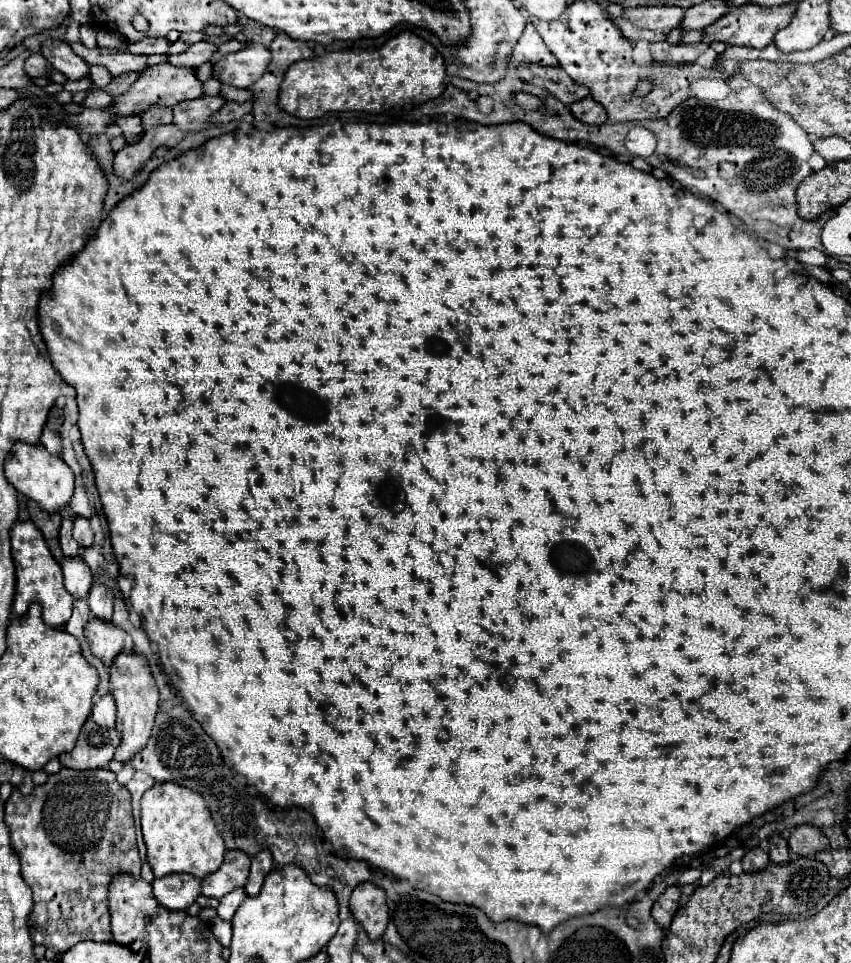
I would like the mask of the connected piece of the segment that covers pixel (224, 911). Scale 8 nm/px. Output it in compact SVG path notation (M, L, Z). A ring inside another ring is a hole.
M242 888L232 890L232 892L228 892L226 896L222 896L220 906L218 906L218 916L220 916L222 920L232 920L232 916L234 916L236 908L244 902L244 898L246 898L246 896L248 896L248 894L246 894Z

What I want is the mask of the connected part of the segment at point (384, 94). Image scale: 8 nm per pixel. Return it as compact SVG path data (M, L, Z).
M404 30L378 50L336 50L292 64L280 86L280 108L306 120L324 112L382 112L398 104L422 104L438 98L444 92L444 78L446 66L438 50L414 32Z

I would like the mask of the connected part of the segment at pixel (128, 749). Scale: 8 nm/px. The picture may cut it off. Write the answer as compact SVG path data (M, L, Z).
M126 652L116 656L116 660L112 662L110 684L112 684L112 696L116 700L116 708L118 708L116 730L122 734L120 748L116 750L114 758L120 762L128 762L134 754L138 754L144 748L144 744L150 738L150 732L154 726L154 716L158 710L158 688L150 674L148 662L142 656L126 654Z

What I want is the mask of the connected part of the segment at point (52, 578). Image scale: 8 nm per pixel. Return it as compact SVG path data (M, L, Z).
M16 522L10 530L10 542L12 542L12 560L14 560L14 570L16 570L16 592L14 592L14 602L12 602L12 614L22 616L32 602L38 602L42 606L42 618L48 626L58 628L60 624L66 624L68 618L72 616L72 604L74 598L72 594L64 588L62 582L62 568L50 554L42 532L30 522Z

